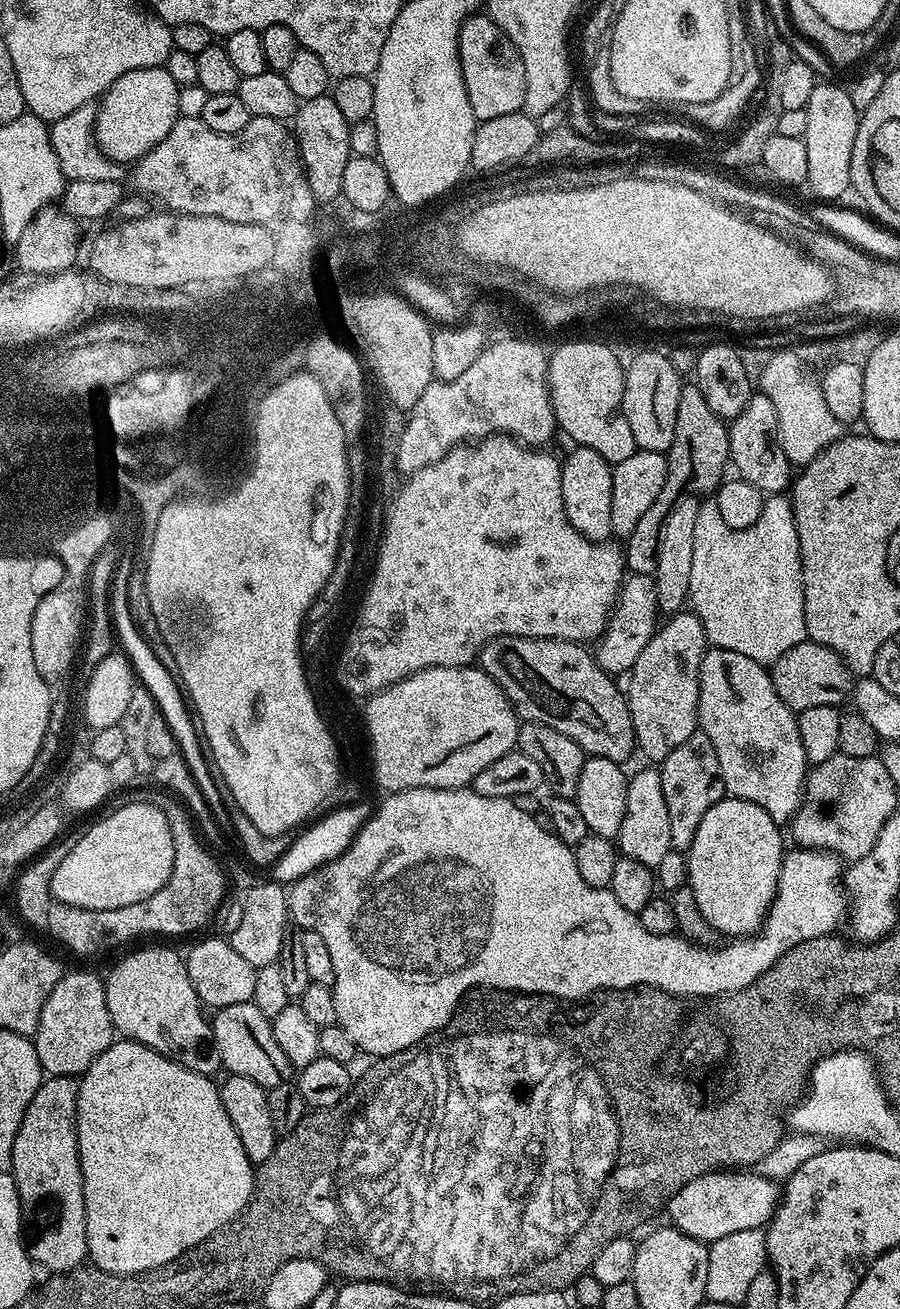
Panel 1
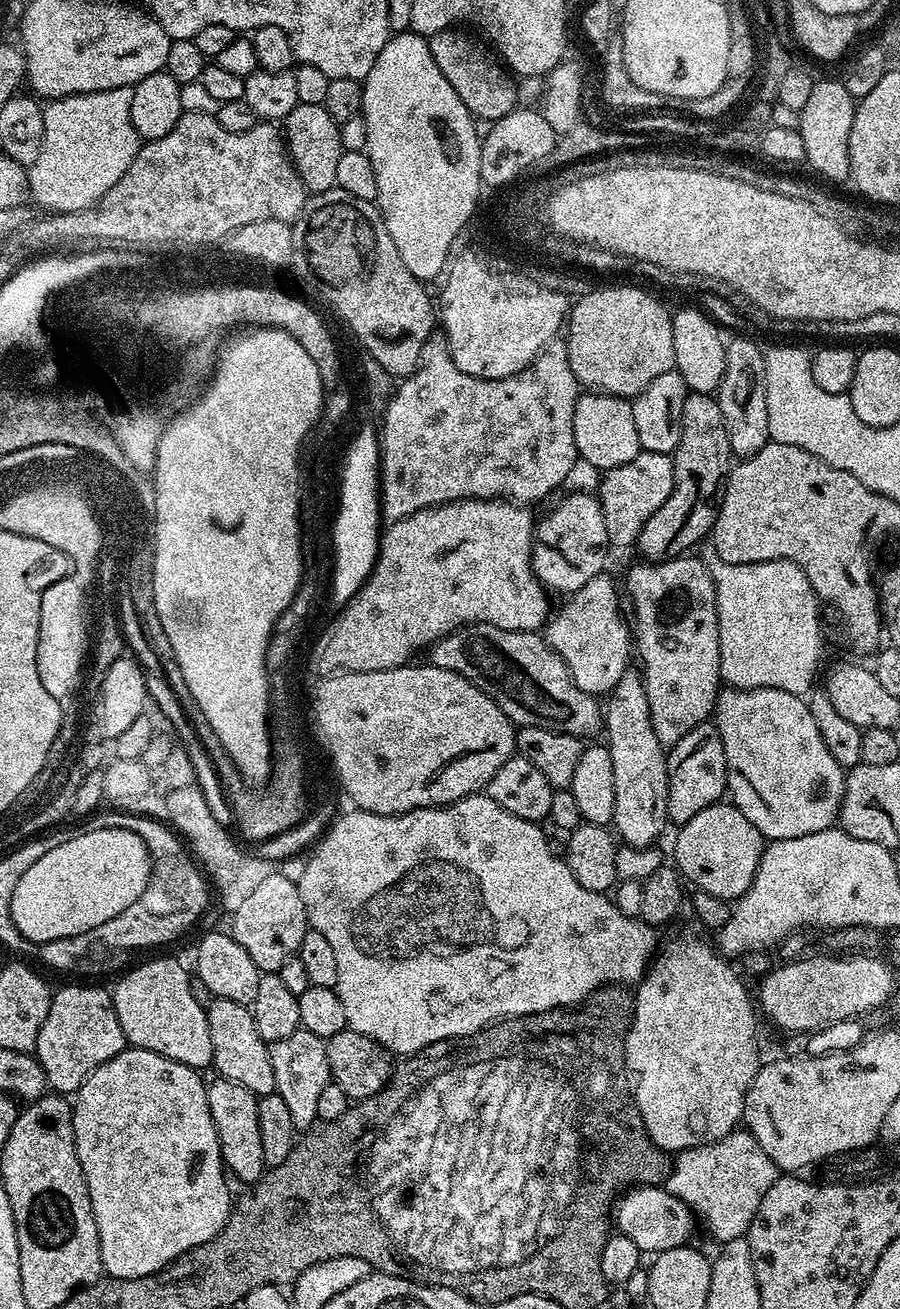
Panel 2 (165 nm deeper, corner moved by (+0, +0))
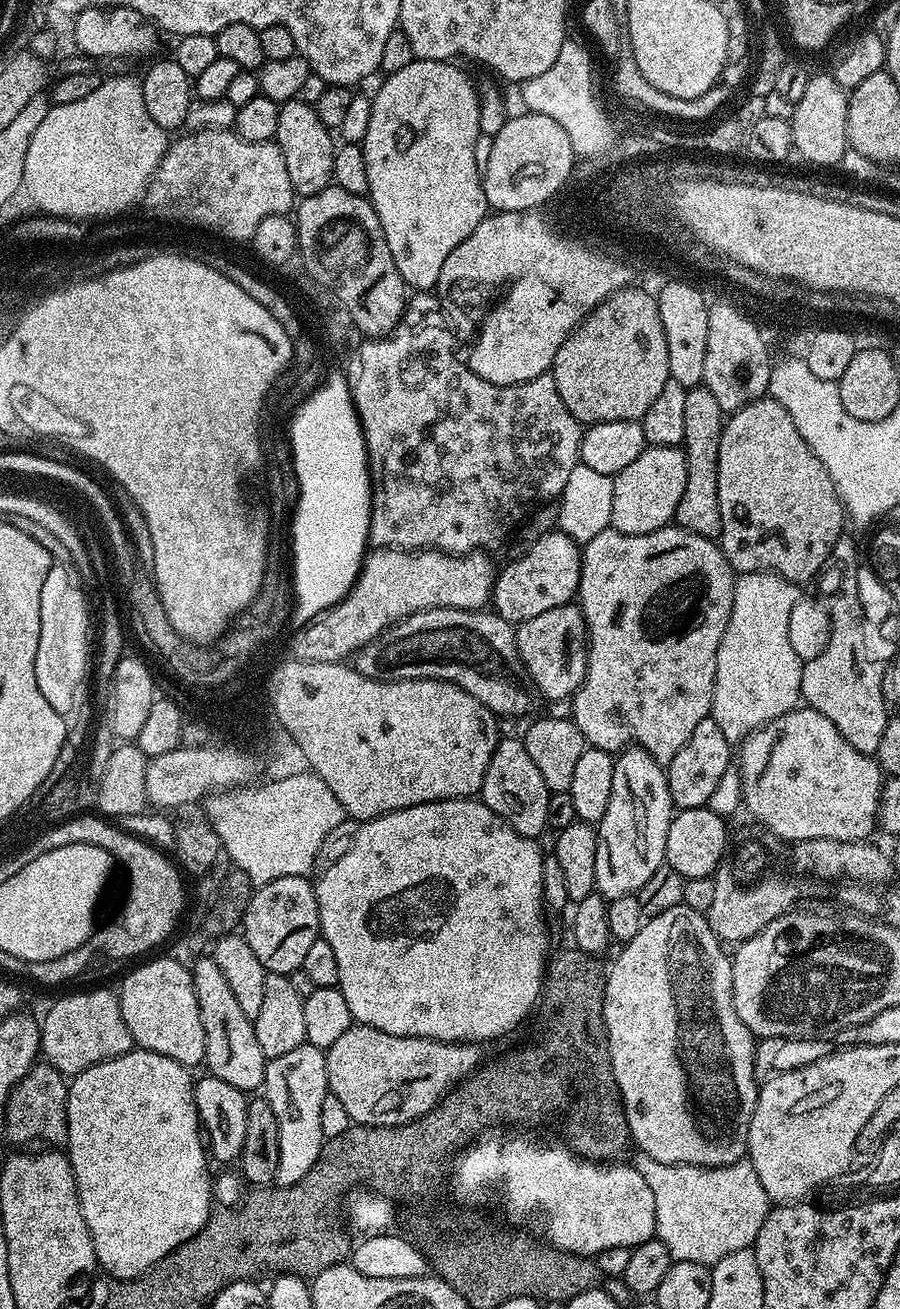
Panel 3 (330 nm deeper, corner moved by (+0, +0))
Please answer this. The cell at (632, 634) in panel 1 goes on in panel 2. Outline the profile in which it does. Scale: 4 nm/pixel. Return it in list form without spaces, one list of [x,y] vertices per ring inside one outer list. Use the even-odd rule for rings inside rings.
[[[601,574],[590,578],[582,590],[571,593],[560,610],[546,625],[548,645],[566,662],[574,682],[591,696],[603,697],[629,668],[628,651],[634,648],[634,636],[629,621],[620,613],[620,596],[616,584]]]

